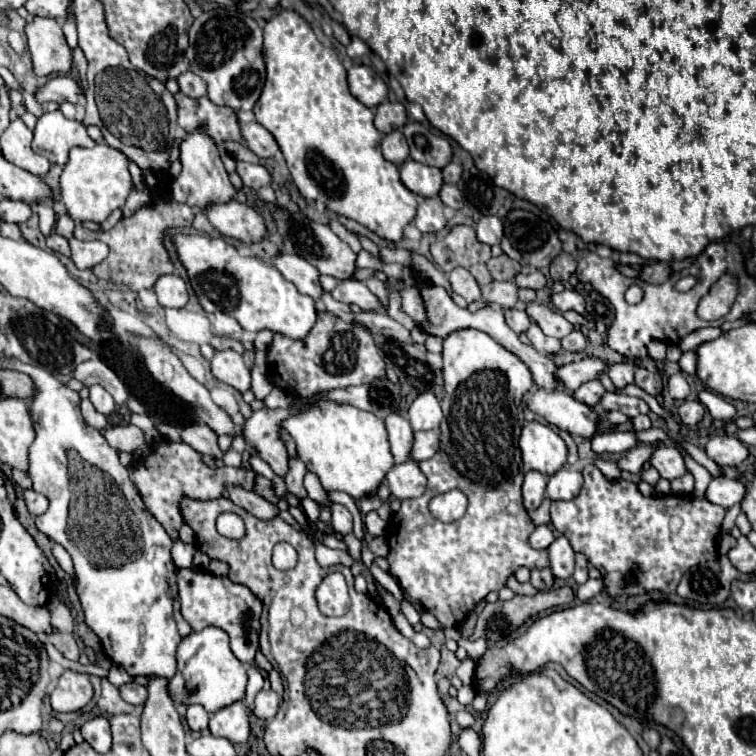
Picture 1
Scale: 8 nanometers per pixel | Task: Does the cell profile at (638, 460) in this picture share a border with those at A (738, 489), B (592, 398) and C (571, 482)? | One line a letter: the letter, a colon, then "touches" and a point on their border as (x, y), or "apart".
A: apart
B: apart
C: apart

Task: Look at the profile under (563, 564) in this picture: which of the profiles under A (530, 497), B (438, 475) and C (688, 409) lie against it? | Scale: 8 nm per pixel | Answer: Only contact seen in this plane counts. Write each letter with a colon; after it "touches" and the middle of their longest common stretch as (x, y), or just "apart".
A: apart
B: touches (547, 557)
C: apart

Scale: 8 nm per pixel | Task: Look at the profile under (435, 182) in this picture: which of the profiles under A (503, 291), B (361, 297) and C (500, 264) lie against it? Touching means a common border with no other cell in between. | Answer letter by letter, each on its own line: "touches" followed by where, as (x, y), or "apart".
A: apart
B: apart
C: apart

